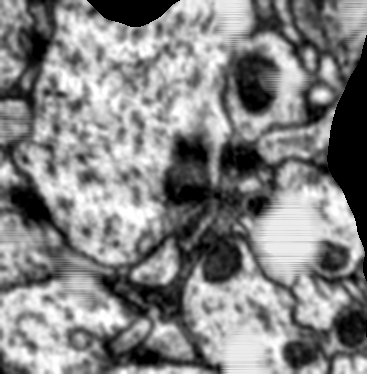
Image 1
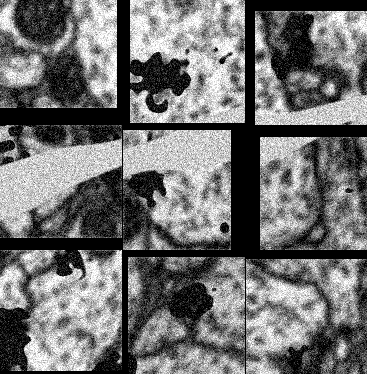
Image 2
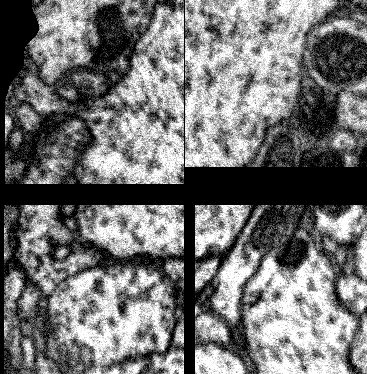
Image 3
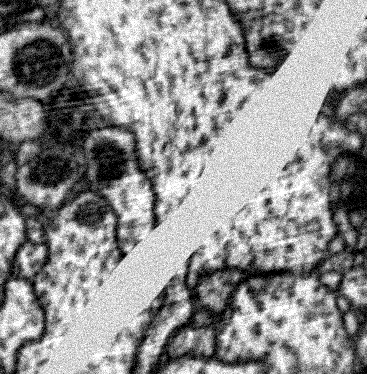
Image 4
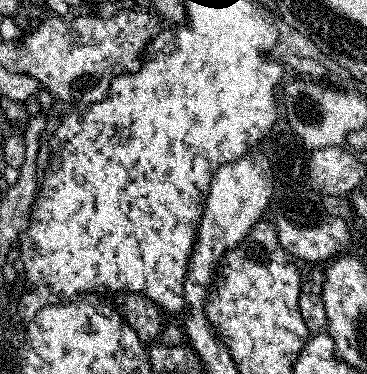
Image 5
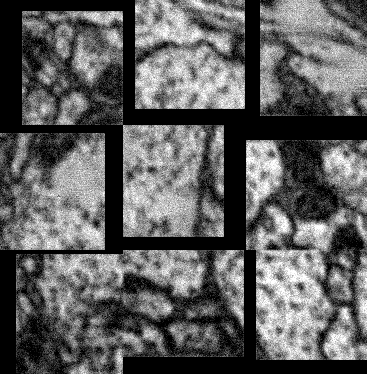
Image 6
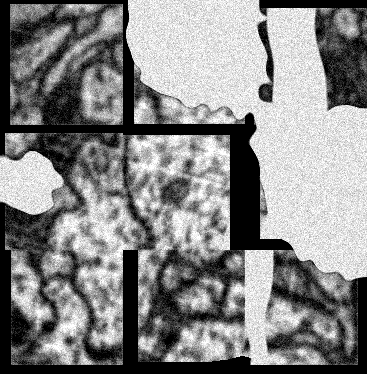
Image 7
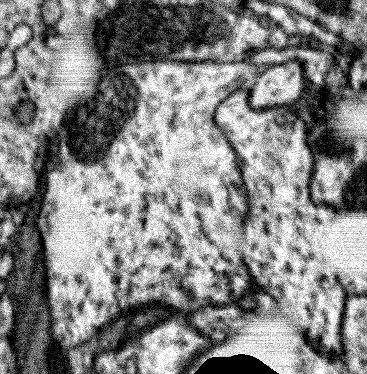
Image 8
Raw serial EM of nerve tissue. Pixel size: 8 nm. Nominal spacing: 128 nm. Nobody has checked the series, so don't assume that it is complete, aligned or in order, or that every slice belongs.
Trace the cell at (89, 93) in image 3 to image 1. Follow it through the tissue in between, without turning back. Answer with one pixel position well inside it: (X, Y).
(19, 109)

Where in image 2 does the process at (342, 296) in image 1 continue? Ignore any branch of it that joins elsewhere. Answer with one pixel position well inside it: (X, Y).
(3, 298)

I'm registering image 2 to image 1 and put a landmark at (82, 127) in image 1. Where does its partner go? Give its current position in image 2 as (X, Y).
(224, 78)

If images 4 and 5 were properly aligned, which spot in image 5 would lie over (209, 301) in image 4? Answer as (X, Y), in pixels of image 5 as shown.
(161, 317)

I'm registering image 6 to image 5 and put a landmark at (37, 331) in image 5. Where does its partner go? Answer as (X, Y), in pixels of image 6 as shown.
(69, 331)

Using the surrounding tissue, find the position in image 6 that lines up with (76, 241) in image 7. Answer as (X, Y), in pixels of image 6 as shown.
(312, 252)

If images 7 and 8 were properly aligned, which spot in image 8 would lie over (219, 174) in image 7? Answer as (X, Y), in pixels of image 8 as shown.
(158, 184)

